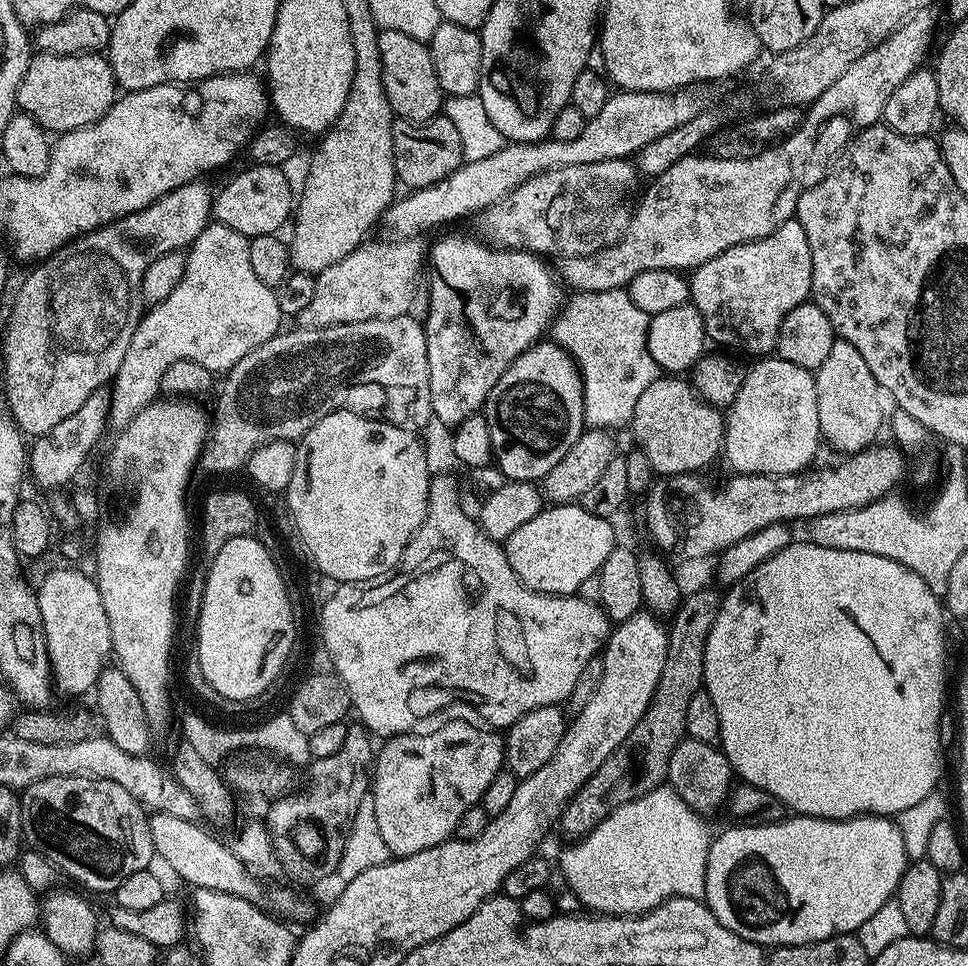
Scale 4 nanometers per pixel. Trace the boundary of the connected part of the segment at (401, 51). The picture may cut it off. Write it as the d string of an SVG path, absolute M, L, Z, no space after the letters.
M383 30L378 37L378 54L382 54L382 86L386 86L386 98L399 119L426 122L441 115L446 97L440 90L425 41L410 38L410 34L402 34L402 30Z

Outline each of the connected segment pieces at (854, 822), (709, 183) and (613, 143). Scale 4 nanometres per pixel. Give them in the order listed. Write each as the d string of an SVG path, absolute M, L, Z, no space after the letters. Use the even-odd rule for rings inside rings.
M789 815L777 824L741 824L731 826L720 837L713 839L708 845L708 861L706 862L706 890L704 900L708 909L726 926L726 930L734 930L742 938L761 946L783 946L786 944L813 944L831 936L856 934L866 918L871 918L883 904L891 901L896 895L896 887L909 866L906 846L902 846L902 834L895 819L887 816L852 816L849 820L827 820L817 816Z
M932 8L918 10L918 14L898 26L898 30L890 34L890 38L866 50L866 54L862 54L862 58L858 58L858 62L854 62L854 66L850 66L850 70L846 70L846 74L842 74L842 78L838 78L838 82L834 82L830 90L826 90L818 99L807 105L800 127L780 144L773 144L772 147L745 160L724 160L721 156L711 154L693 154L674 162L670 170L666 170L649 183L652 185L649 186L644 201L641 204L639 201L635 207L624 237L618 243L589 256L569 256L561 263L564 265L558 268L558 272L563 283L577 293L627 289L628 283L646 270L670 268L678 273L683 273L684 268L694 270L710 262L710 258L718 258L718 254L730 250L730 246L738 246L774 234L778 226L795 217L798 198L802 198L807 188L814 186L827 174L836 157L843 152L845 141L840 140L840 135L851 138L859 129L881 123L886 102L890 102L890 94L894 94L894 90L898 90L898 86L902 86L902 82L906 82L906 78L910 78L910 74L914 74L925 61L923 59L936 36L934 13Z
M689 87L682 88L678 92L625 92L616 90L609 95L606 106L602 106L599 114L587 117L584 122L582 134L574 138L574 142L558 142L554 139L539 140L533 144L517 144L515 142L505 143L498 154L490 154L490 158L478 158L478 162L465 162L460 165L454 174L442 178L434 186L417 188L409 191L408 196L401 195L399 199L392 203L387 212L382 217L383 227L388 227L392 231L391 235L396 238L416 238L427 228L436 228L439 224L446 224L450 220L458 220L462 216L473 217L490 207L494 202L506 198L522 182L530 178L549 172L555 168L565 168L566 166L582 166L590 162L606 162L607 160L627 160L633 157L641 149L645 148L654 138L662 138L662 134L670 134L670 130L678 130L690 118L694 118L700 112L701 101L696 101L696 96Z

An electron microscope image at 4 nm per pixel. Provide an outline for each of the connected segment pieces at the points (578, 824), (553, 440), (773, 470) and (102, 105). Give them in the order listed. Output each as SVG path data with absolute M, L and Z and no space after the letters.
M700 588L689 596L687 593L676 611L671 613L672 624L667 625L666 663L662 665L654 698L650 706L646 706L646 714L642 714L638 726L630 730L630 734L614 749L610 758L598 766L596 773L564 807L558 828L565 836L565 841L583 840L615 808L642 798L667 781L670 754L674 754L674 746L678 746L686 736L686 709L690 706L690 698L694 698L694 694L701 692L704 686L706 638L710 636L716 621L721 599L719 591L716 593L712 588Z
M541 342L527 348L524 353L516 357L516 361L506 370L506 374L502 374L502 378L498 378L498 382L494 382L494 390L490 390L490 394L484 403L482 414L486 418L486 426L490 426L490 446L492 447L492 459L495 467L500 467L500 472L505 481L509 480L531 480L533 482L543 481L546 474L550 474L550 470L554 470L554 466L558 466L558 462L562 462L562 458L566 458L566 450L570 450L570 446L574 446L574 442L578 442L580 433L585 431L586 425L583 414L583 378L580 371L576 367L575 361L568 355L568 352L555 342Z
M760 358L752 369L743 373L741 388L731 405L726 408L723 459L728 459L731 471L745 476L795 476L803 472L822 448L818 422L818 390L815 375L794 362L779 358Z
M37 51L16 91L16 106L28 113L48 134L63 134L98 122L118 99L118 85L107 55L79 52L73 56Z

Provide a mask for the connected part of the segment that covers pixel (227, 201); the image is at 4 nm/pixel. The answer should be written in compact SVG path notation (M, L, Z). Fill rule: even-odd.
M257 163L251 167L238 173L221 192L215 193L212 206L215 223L230 226L230 230L238 230L238 234L249 238L279 233L294 212L294 188L292 192L292 184L283 167Z

